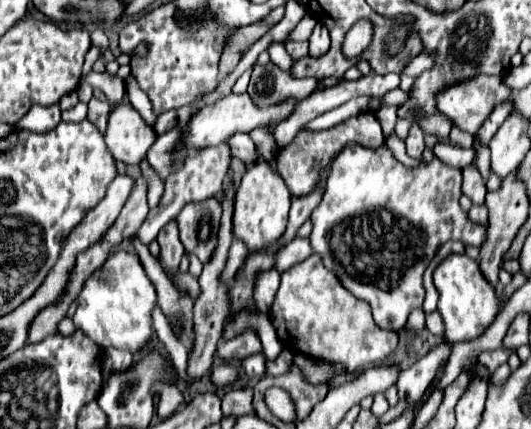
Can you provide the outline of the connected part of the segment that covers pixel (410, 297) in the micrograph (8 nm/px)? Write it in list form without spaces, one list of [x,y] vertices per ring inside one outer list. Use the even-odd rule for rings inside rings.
[[[350,143],[332,161],[324,197],[310,217],[314,223],[310,243],[314,251],[322,255],[324,265],[330,271],[338,273],[342,285],[354,297],[370,303],[372,317],[380,329],[400,331],[406,325],[412,309],[422,307],[422,275],[440,245],[444,245],[446,241],[462,241],[464,245],[482,247],[482,243],[486,241],[486,225],[470,221],[468,213],[462,211],[458,203],[462,195],[460,185],[460,171],[446,165],[438,157],[432,157],[432,161],[420,167],[404,167],[384,145],[380,149],[368,149],[358,143]]]

